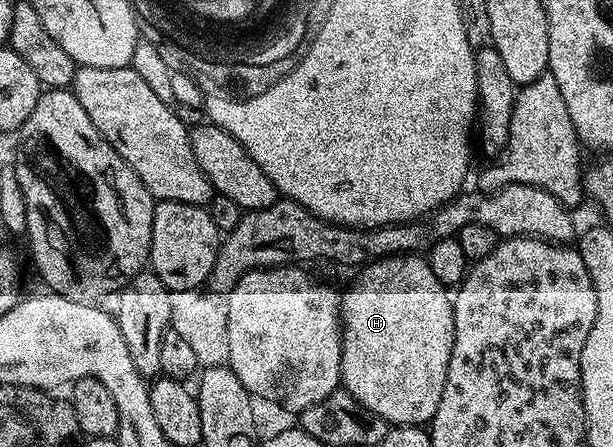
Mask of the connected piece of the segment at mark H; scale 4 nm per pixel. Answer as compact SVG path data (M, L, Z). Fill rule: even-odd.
M419 254L391 255L373 263L366 263L359 268L357 275L360 276L349 285L348 292L346 290L343 292L340 301L340 322L344 336L344 352L342 353L342 365L340 366L340 382L343 390L349 391L366 410L382 417L389 425L418 427L431 424L434 413L438 409L438 401L442 401L442 389L446 385L450 353L454 349L453 296L450 294L449 288L444 287L442 281L438 281L438 277L434 277L434 269L430 269L427 258L421 257Z

